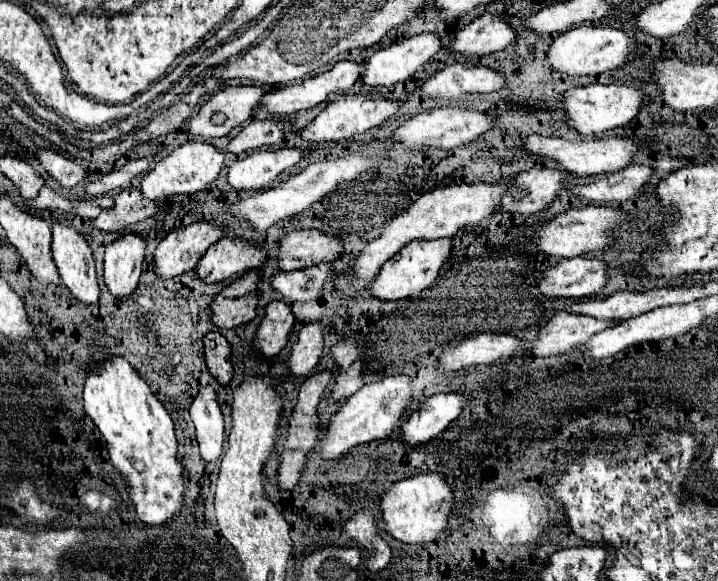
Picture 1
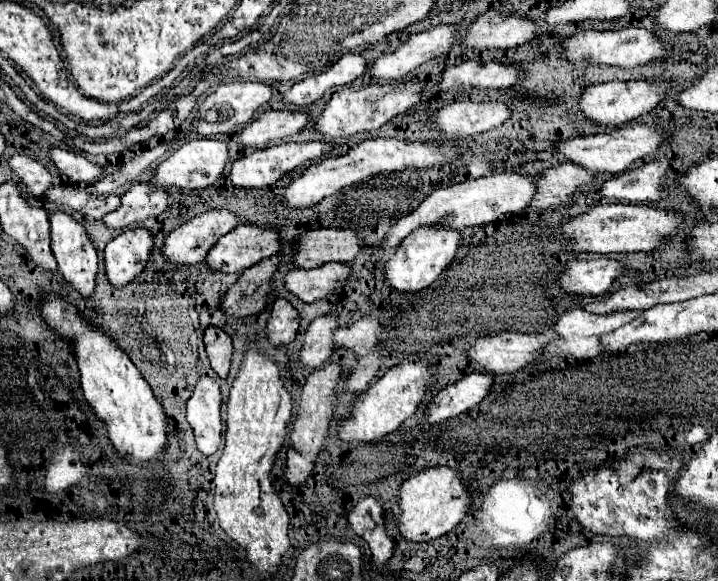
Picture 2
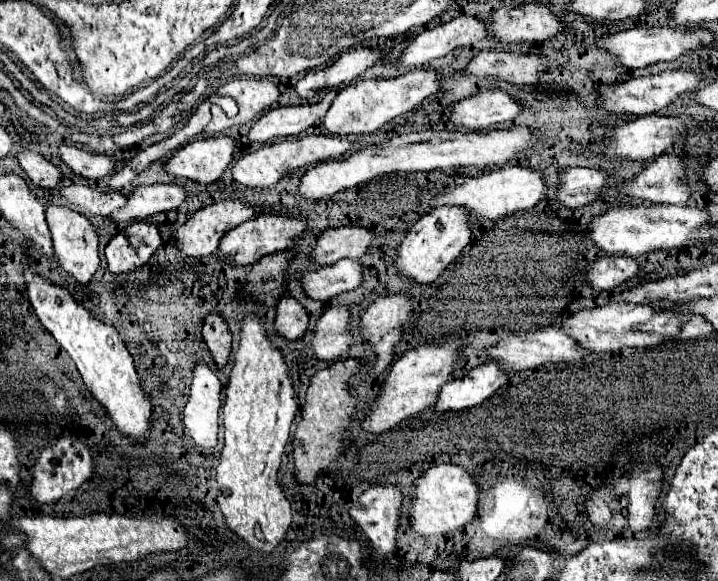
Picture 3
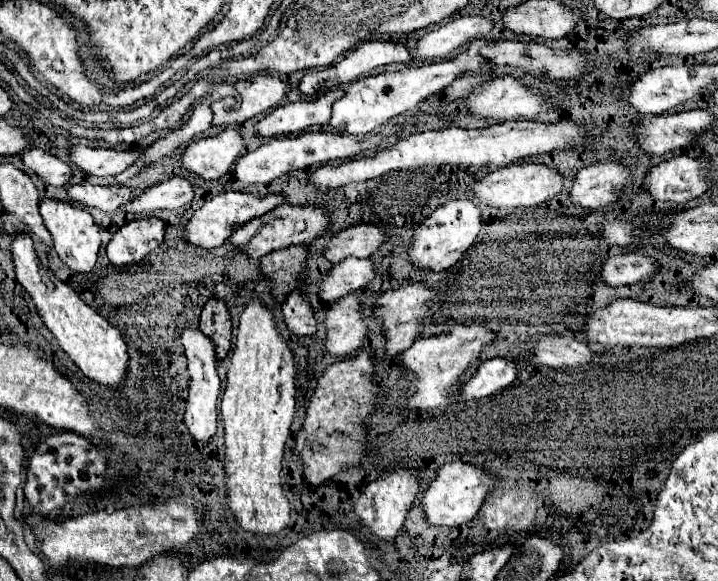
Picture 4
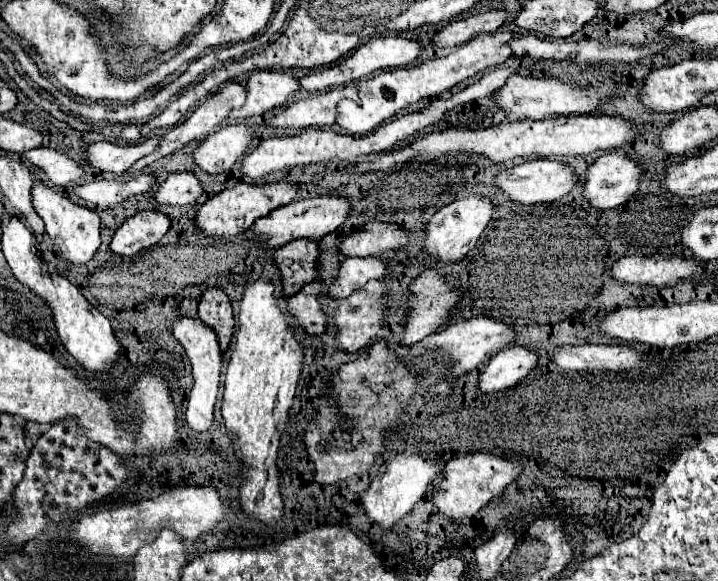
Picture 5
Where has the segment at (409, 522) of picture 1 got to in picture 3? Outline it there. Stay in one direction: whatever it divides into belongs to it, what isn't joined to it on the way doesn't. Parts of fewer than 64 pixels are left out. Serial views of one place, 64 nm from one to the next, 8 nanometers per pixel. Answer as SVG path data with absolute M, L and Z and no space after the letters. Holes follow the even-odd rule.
M440 464L428 468L416 482L410 498L410 526L418 536L438 536L466 526L478 504L478 486L464 468L454 464Z

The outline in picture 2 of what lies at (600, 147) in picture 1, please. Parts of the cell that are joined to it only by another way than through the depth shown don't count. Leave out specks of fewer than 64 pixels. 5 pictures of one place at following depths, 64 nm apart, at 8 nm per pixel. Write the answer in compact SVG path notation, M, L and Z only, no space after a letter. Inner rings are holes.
M628 124L608 134L596 136L580 136L564 142L556 142L556 150L572 164L578 164L590 172L608 172L608 174L622 174L632 162L644 158L650 152L656 152L664 140L664 132L658 126L644 126L644 124Z

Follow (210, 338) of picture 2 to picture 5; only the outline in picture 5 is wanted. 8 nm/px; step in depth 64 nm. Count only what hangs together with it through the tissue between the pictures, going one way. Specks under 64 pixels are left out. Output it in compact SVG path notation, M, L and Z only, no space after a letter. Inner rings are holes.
M210 288L202 294L202 300L198 304L198 316L204 322L204 326L216 332L220 350L224 354L228 350L230 336L234 330L234 318L230 298L224 294L222 288Z

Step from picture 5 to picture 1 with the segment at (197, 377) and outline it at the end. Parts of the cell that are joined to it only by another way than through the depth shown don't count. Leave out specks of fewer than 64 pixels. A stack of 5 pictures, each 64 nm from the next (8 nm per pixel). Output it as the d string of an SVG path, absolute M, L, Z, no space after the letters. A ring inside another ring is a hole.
M202 388L190 406L190 416L196 424L196 440L204 462L214 462L224 446L224 418L212 388Z

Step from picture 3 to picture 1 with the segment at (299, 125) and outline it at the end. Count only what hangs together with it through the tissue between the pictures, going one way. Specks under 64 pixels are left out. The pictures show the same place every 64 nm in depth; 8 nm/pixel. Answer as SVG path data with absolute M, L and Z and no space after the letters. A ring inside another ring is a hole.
M252 120L242 128L242 132L230 140L226 152L242 154L250 150L258 150L262 146L274 146L282 140L286 124L280 120Z

